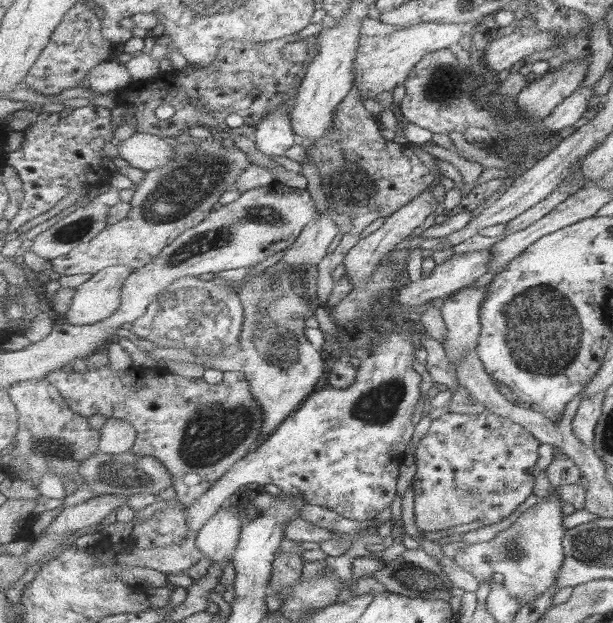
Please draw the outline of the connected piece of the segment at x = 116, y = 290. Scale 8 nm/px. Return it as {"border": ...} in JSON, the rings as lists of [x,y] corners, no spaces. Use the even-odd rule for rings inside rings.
{"border":[[[119,265],[97,272],[77,289],[63,321],[85,326],[113,316],[121,306],[125,282],[133,272],[131,266]]]}

